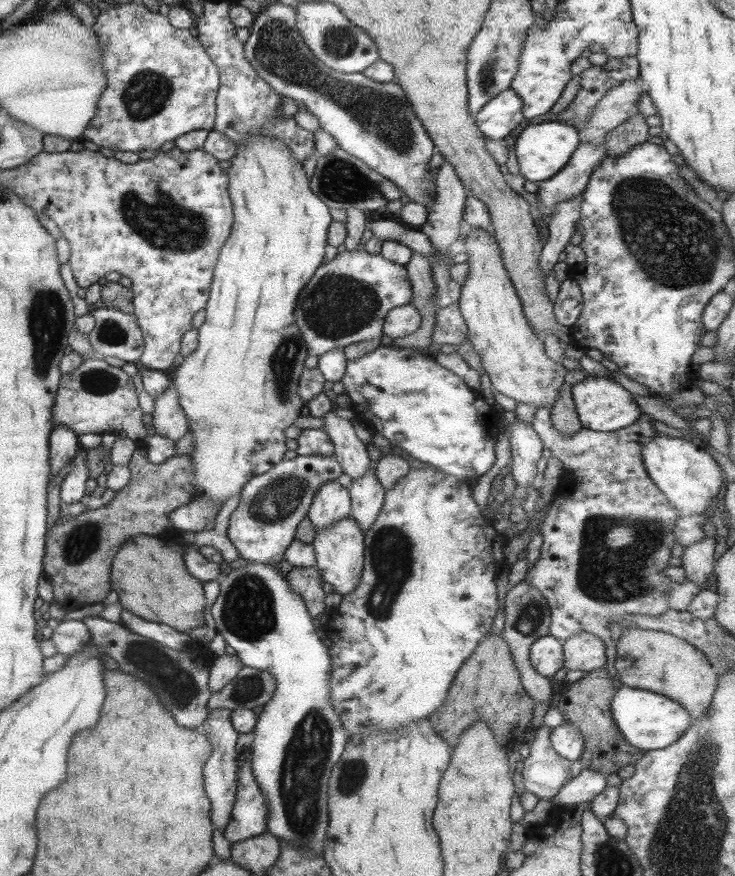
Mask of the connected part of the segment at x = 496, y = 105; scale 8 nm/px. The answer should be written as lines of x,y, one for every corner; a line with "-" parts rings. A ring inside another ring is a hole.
510,87
486,102
474,122
483,138
501,140
523,120
522,102

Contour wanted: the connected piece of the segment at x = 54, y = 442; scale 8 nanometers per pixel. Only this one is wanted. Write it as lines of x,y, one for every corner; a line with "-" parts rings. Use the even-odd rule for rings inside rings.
62,424
51,429
48,436
49,483
69,464
77,448
78,436

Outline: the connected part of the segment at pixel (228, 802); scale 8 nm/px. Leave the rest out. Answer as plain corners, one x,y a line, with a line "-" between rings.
217,708
208,711
207,718
201,724
199,731
204,734
207,742
211,745
211,754
202,766
202,785
205,796
210,804
210,823
216,830
224,830
230,821
231,811
236,795
236,772
238,769
235,753
235,744
238,732
232,727
230,710

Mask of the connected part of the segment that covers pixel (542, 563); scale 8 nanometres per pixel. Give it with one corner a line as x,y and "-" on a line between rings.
539,407
530,423
542,442
542,448
549,449
559,459
564,474
555,490
554,500
542,518
539,558
528,566
522,580
538,590
547,603
549,635
563,642
583,631
603,641
608,679
616,675
616,650
608,620
621,619
627,615
657,617
669,609
668,588
672,582
663,573
666,566
663,560
671,555
671,548
675,544
673,523
679,514
653,485
641,463
640,446
655,432
649,419
648,415
641,414
633,424
613,432
595,432
581,427
572,435
564,435
552,425
548,408

